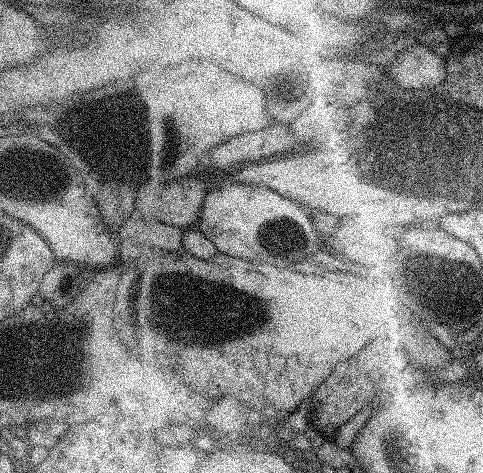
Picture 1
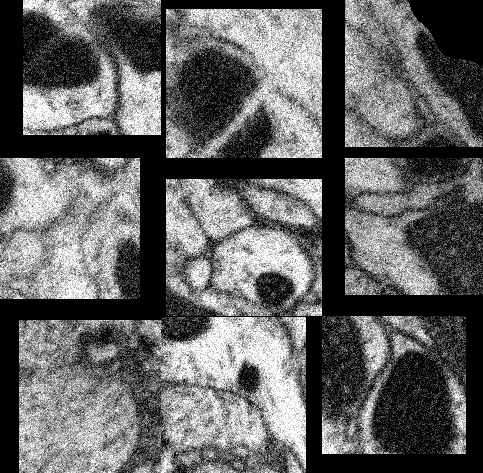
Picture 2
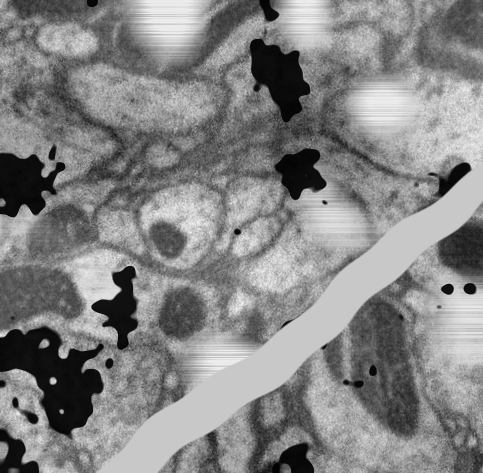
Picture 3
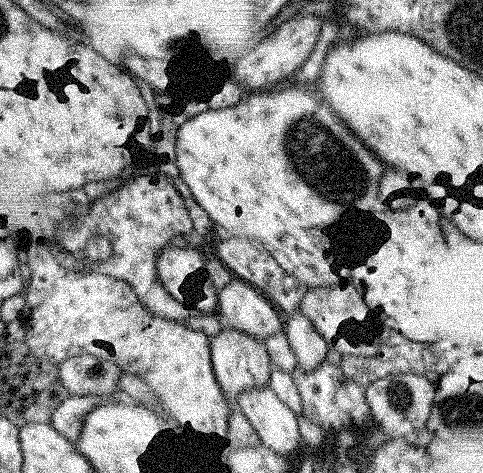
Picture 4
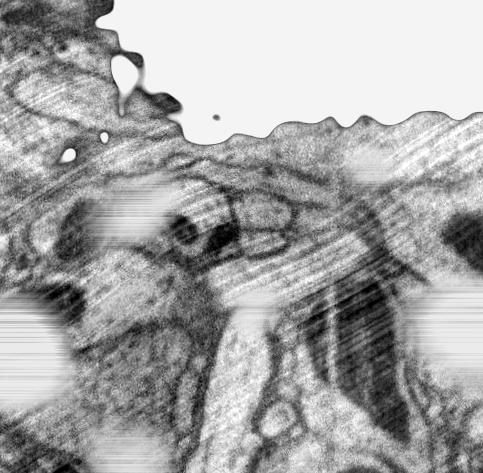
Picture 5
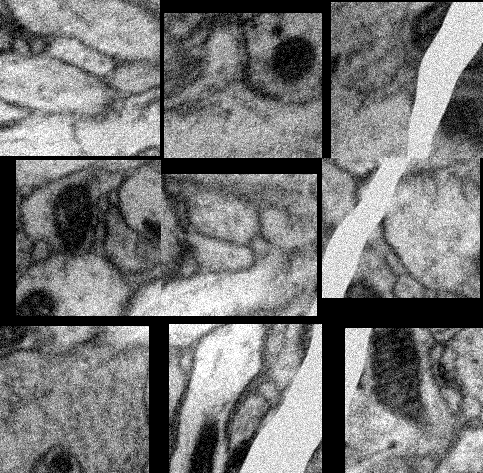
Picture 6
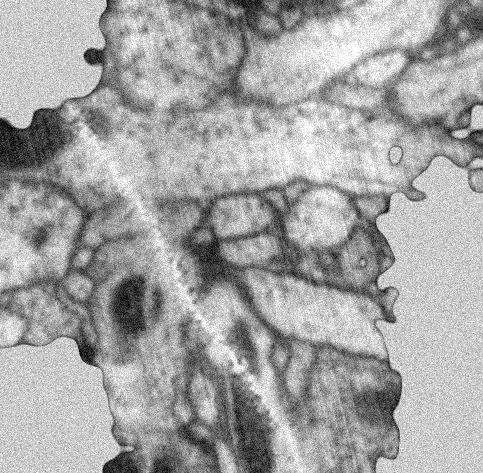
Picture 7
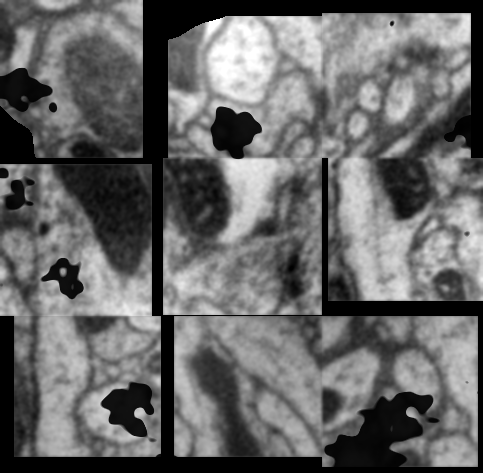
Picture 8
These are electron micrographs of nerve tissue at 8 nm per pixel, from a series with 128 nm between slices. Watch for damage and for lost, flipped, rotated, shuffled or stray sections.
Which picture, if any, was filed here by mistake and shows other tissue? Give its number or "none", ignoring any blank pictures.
4

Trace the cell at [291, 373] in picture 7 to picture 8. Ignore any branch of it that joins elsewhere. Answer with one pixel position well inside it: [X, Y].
[137, 12]

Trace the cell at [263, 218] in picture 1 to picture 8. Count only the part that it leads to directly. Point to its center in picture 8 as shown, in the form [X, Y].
[454, 462]

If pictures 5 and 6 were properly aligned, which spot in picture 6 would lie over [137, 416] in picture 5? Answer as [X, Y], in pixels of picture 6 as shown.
[118, 424]

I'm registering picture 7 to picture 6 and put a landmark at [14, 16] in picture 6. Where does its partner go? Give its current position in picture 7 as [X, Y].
[456, 19]

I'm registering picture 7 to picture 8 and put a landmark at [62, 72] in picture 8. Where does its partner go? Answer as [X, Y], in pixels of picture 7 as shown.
[339, 443]

